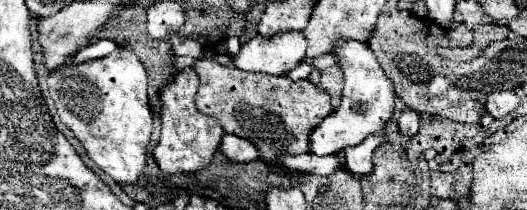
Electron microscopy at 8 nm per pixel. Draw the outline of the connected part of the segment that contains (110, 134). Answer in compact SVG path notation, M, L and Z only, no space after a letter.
M116 49L108 57L52 71L48 87L62 123L72 129L94 163L120 185L136 183L146 171L154 127L142 61L128 49Z

